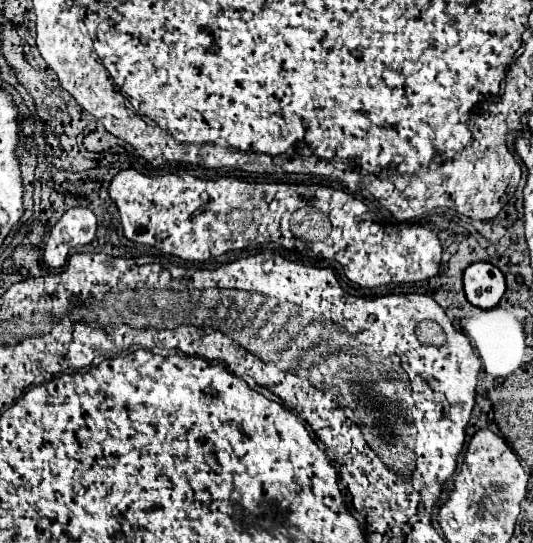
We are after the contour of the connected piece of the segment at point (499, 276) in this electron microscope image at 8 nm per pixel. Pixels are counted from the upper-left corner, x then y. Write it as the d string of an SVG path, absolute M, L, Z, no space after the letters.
M472 263L464 271L464 291L466 299L480 307L490 309L500 303L506 293L506 277L492 263Z

